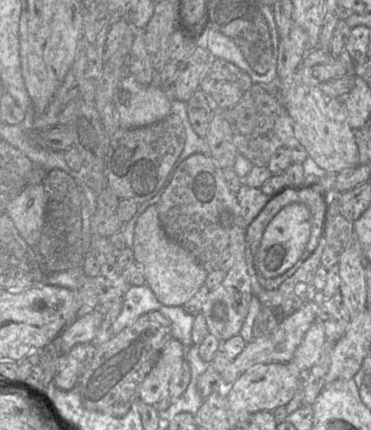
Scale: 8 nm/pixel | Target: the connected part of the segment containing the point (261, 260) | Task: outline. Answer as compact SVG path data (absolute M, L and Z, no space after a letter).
M293 203L281 209L266 227L254 259L254 266L266 278L284 274L303 254L310 235L309 211L303 204Z

